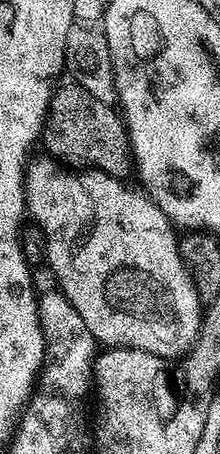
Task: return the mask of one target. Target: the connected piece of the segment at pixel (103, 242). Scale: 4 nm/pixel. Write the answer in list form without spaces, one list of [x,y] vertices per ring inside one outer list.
[[[51,157],[43,158],[36,159],[33,163],[31,160],[24,168],[24,205],[31,222],[43,231],[43,258],[46,260],[46,267],[52,270],[52,275],[56,278],[55,286],[63,291],[65,297],[70,301],[70,305],[74,305],[74,309],[78,309],[78,317],[82,317],[82,321],[86,321],[86,329],[90,329],[97,344],[107,345],[109,348],[133,347],[136,351],[154,353],[164,361],[169,361],[168,359],[172,358],[175,360],[177,357],[183,356],[192,346],[196,334],[200,331],[202,304],[192,285],[192,277],[184,265],[184,258],[180,256],[178,235],[172,223],[147,195],[139,190],[136,190],[137,192],[131,191],[117,176],[108,175],[105,171],[95,169],[73,169]]]

